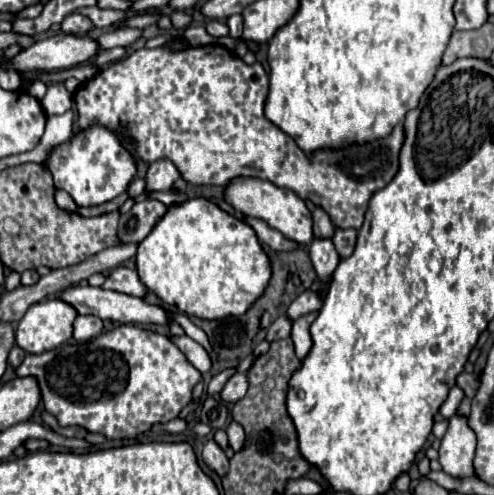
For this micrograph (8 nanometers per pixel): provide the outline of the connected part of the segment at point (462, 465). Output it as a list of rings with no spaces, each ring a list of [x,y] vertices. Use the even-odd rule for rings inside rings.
[[[455,414],[449,420],[447,432],[439,448],[439,462],[443,470],[457,478],[471,476],[475,444],[477,444],[477,438],[475,438],[475,432],[469,428],[467,416]]]

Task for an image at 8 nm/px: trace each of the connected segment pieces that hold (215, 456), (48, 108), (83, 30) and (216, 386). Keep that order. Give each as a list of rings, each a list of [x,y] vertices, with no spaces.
[[[207,440],[205,448],[203,448],[203,460],[219,476],[225,476],[227,470],[229,470],[229,460],[227,460],[225,452],[219,448],[219,444],[215,440]]]
[[[57,82],[57,84],[51,84],[45,98],[43,98],[43,108],[45,112],[51,116],[51,114],[63,114],[67,110],[71,110],[73,106],[73,96],[67,92],[67,88]]]
[[[69,14],[69,16],[63,20],[63,24],[61,24],[61,30],[63,30],[65,34],[75,34],[75,36],[85,36],[85,34],[89,34],[93,28],[95,28],[93,22],[91,22],[89,18],[81,16],[81,14]]]
[[[229,368],[214,376],[207,388],[207,397],[220,393],[227,380],[235,373],[235,368]]]

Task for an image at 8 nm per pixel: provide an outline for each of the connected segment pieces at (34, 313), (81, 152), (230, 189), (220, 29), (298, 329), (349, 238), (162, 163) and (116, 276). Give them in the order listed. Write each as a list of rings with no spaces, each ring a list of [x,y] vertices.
[[[57,298],[37,302],[17,324],[15,340],[29,354],[53,350],[73,336],[75,318],[77,312]]]
[[[99,124],[79,130],[69,142],[53,148],[47,168],[53,174],[55,188],[69,192],[77,206],[97,206],[117,198],[127,191],[137,173],[134,156],[121,146],[113,130]]]
[[[237,178],[227,186],[225,200],[243,216],[253,216],[265,220],[271,228],[279,230],[287,240],[293,240],[297,244],[311,244],[313,242],[313,220],[311,212],[307,210],[305,202],[285,188],[277,188],[273,182],[257,180],[257,178]]]
[[[217,20],[207,22],[207,24],[205,24],[205,30],[207,30],[207,34],[211,34],[211,36],[215,36],[215,38],[221,38],[221,36],[227,36],[227,34],[229,34],[227,24],[217,22]]]
[[[311,312],[311,314],[305,314],[305,316],[301,316],[301,318],[297,318],[295,322],[293,322],[293,332],[291,332],[291,338],[293,338],[293,342],[295,342],[295,352],[297,352],[297,356],[303,360],[305,356],[307,356],[307,352],[311,350],[311,334],[309,334],[309,326],[311,326],[311,322],[317,318],[317,314],[315,312]]]
[[[337,228],[335,234],[333,234],[333,242],[335,242],[335,248],[337,248],[339,256],[347,258],[347,256],[353,254],[353,248],[357,244],[357,230],[353,230],[353,228],[345,228],[345,230]]]
[[[157,160],[147,170],[147,190],[169,190],[181,178],[171,160]]]
[[[117,266],[105,278],[105,284],[101,288],[103,290],[121,292],[121,294],[127,294],[127,296],[137,296],[137,298],[145,298],[145,294],[147,294],[145,284],[137,276],[137,270],[135,268],[127,268],[127,266]]]

